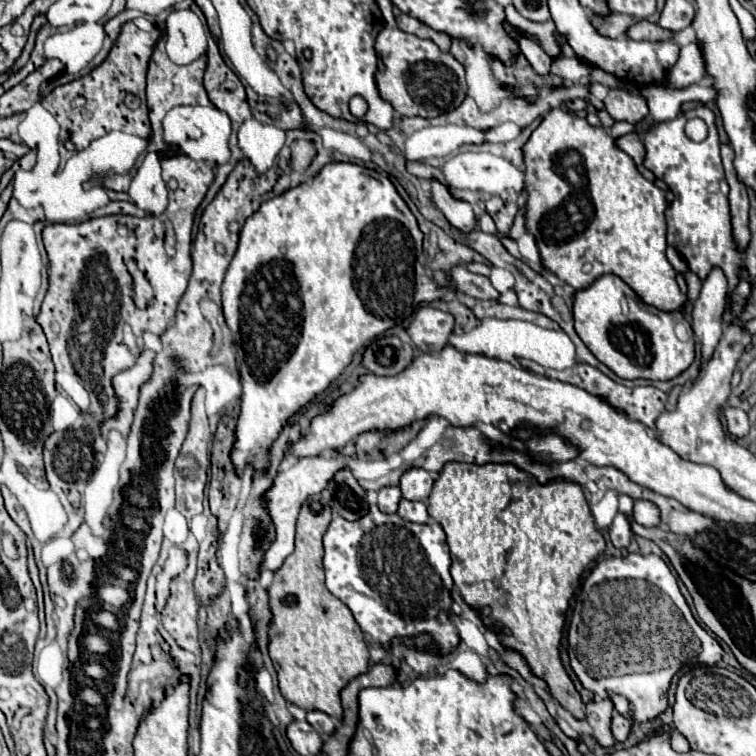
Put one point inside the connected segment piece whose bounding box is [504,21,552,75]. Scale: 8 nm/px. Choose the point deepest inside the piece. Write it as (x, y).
(541, 62)

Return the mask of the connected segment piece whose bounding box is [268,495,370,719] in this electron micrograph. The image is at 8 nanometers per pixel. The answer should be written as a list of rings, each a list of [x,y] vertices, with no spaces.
[[[312,495],[304,501],[300,509],[300,517],[296,523],[296,549],[294,553],[284,561],[284,565],[274,573],[274,579],[268,587],[268,603],[272,611],[272,621],[268,625],[268,637],[270,637],[270,659],[274,663],[274,669],[278,673],[280,691],[286,697],[286,701],[310,711],[318,709],[328,713],[330,717],[340,719],[342,707],[340,707],[340,691],[348,685],[350,679],[364,673],[368,669],[370,653],[368,645],[364,641],[364,633],[360,625],[356,623],[352,611],[336,599],[324,585],[324,569],[322,569],[322,537],[330,525],[330,507],[320,503],[318,495]]]

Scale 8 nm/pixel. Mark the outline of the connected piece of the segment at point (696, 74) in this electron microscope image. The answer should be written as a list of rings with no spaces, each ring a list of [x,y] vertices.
[[[696,43],[680,49],[680,59],[666,77],[666,87],[686,89],[704,77],[704,59],[700,59],[700,47]]]

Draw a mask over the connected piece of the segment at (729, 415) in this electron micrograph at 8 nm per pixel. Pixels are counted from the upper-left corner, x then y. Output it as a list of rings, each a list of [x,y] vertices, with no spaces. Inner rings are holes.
[[[726,407],[724,409],[724,417],[728,421],[728,431],[736,437],[744,437],[750,429],[750,421],[748,421],[748,415],[742,411],[742,409],[736,409],[736,407]]]

